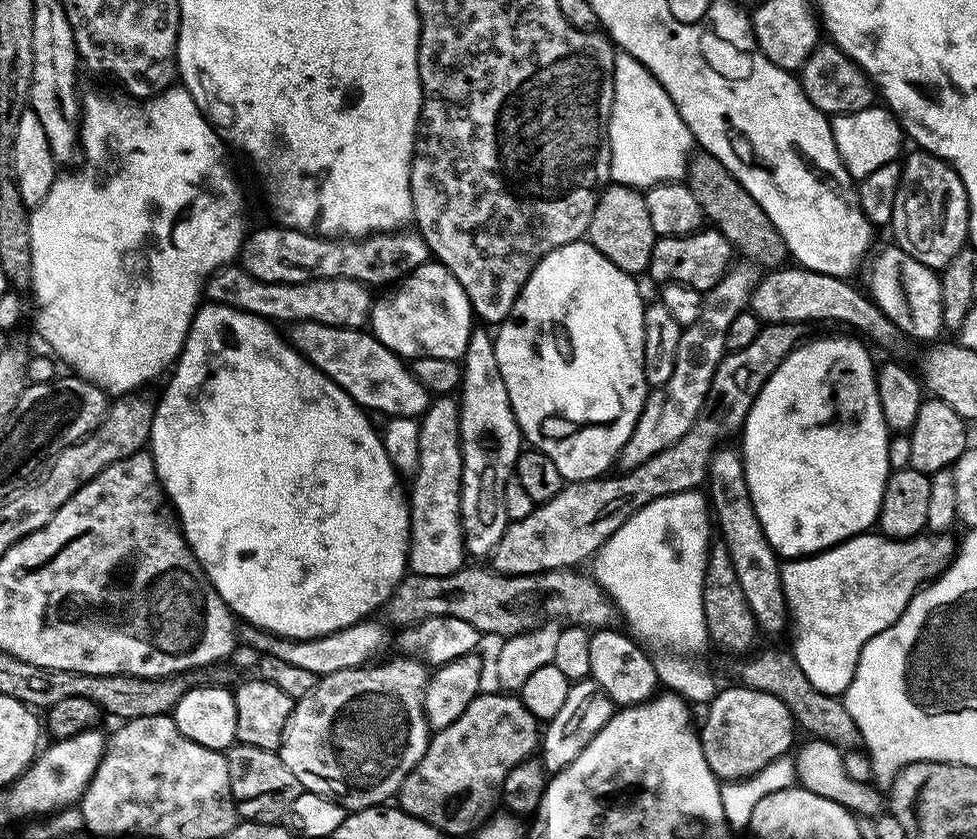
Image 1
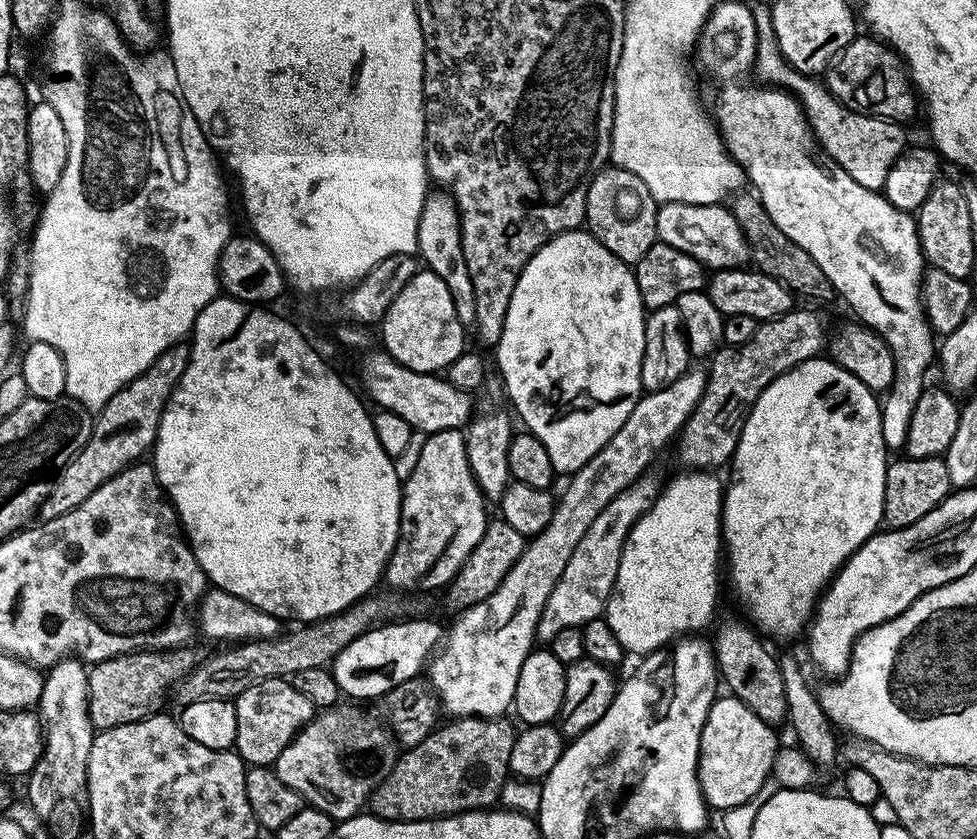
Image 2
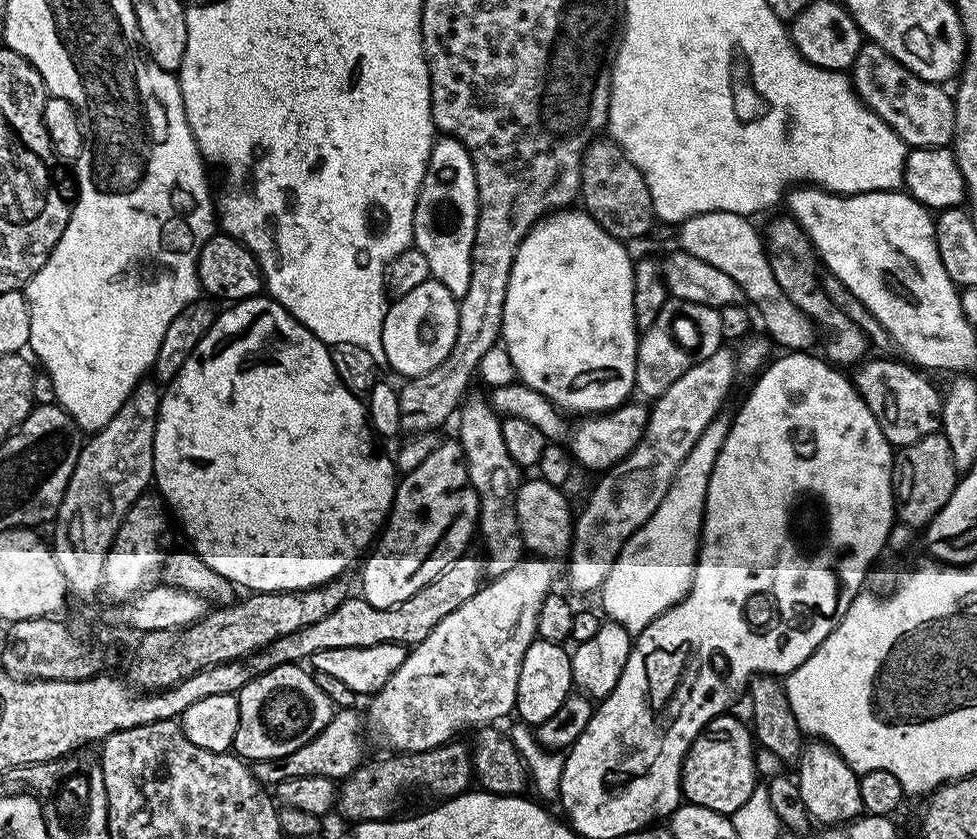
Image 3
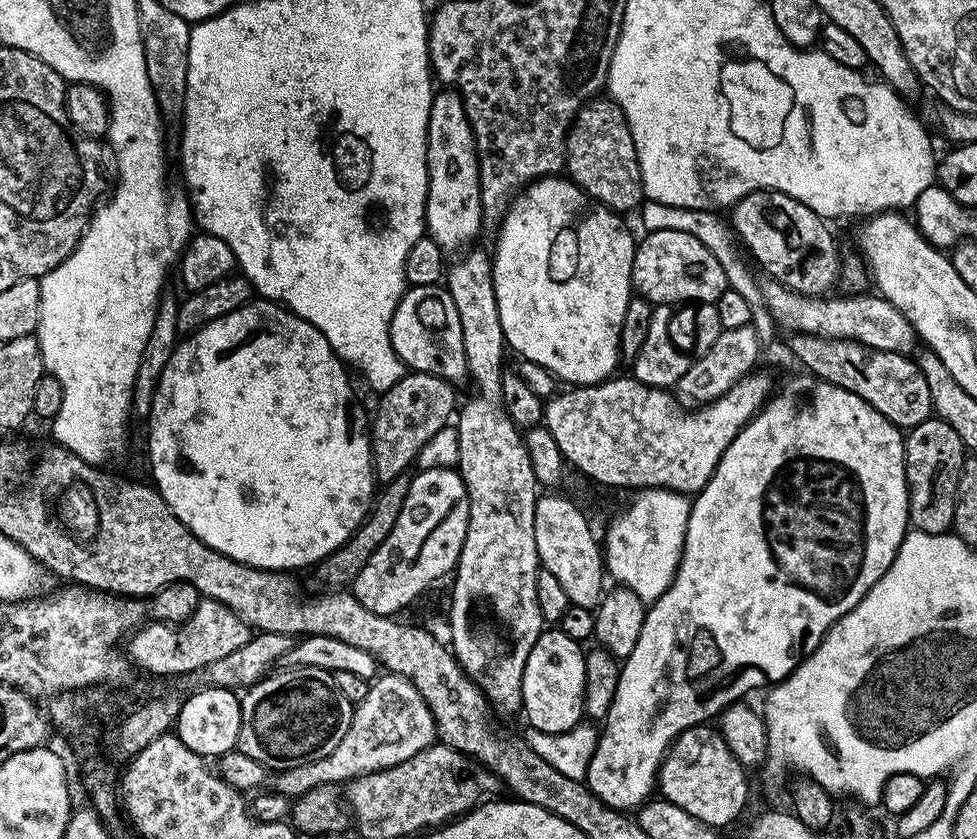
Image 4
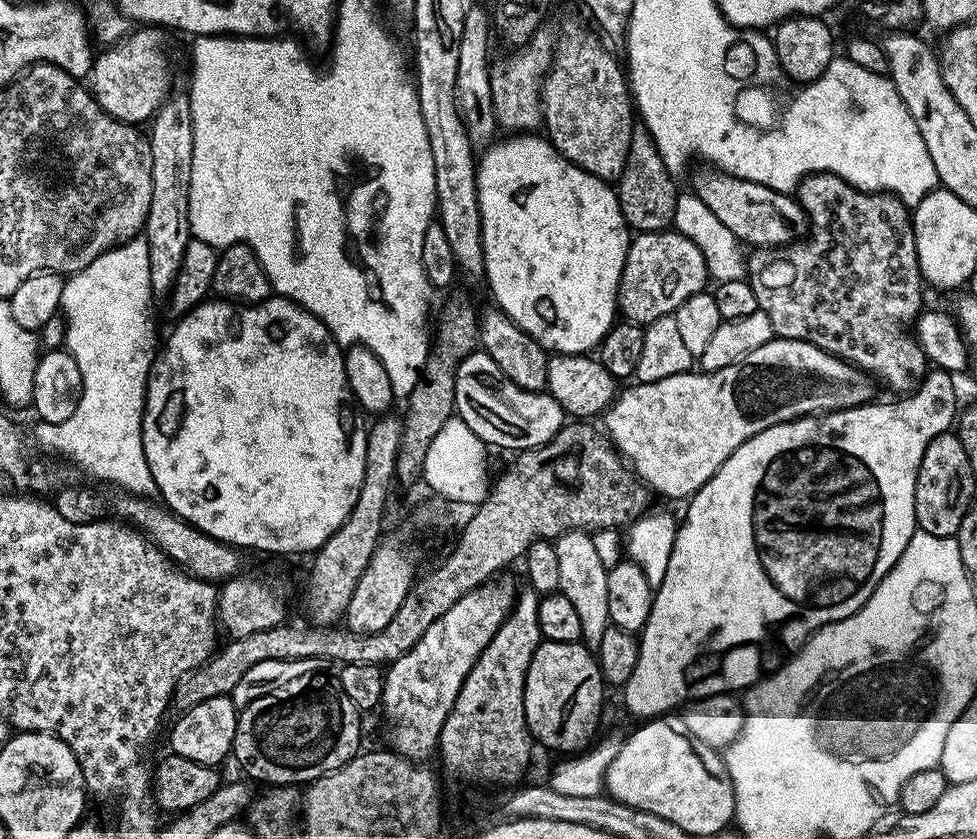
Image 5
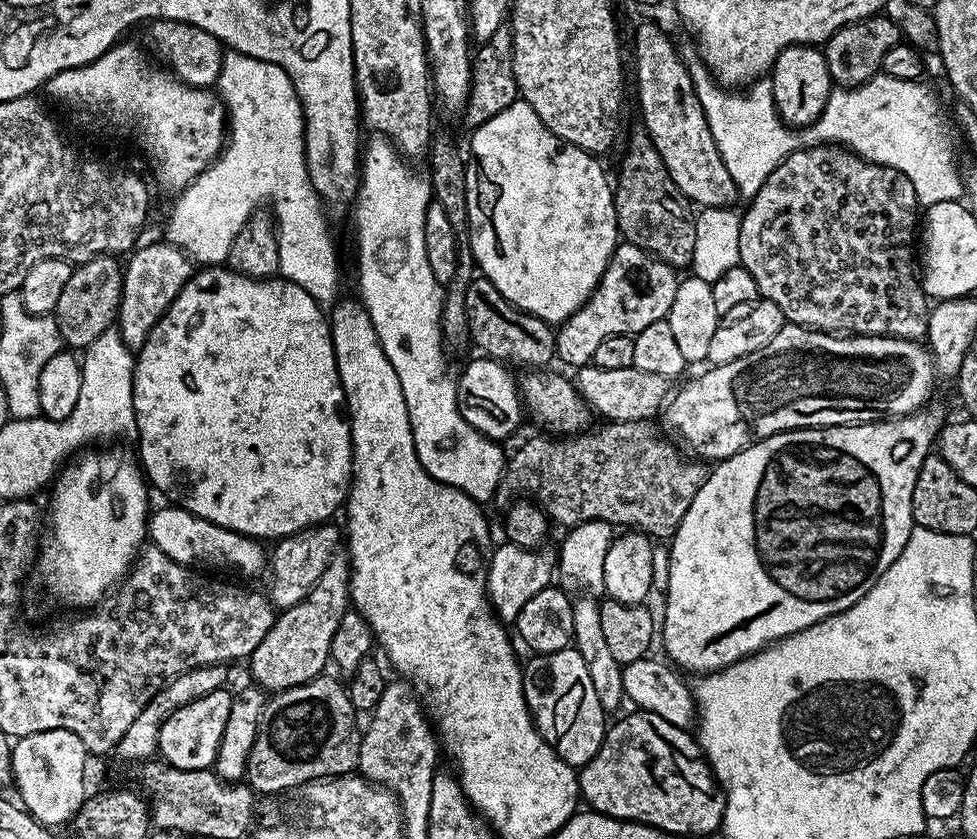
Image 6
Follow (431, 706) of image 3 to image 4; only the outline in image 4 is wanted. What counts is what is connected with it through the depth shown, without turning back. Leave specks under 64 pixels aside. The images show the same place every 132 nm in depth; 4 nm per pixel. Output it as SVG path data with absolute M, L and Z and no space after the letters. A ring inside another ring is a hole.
M380 674L369 683L366 698L353 707L350 726L342 742L338 742L334 754L326 754L326 758L318 758L309 764L277 771L273 780L271 777L270 788L272 792L295 798L306 794L306 790L314 790L314 786L343 785L358 776L398 766L398 762L414 758L414 754L434 743L437 743L434 718L420 691L406 678Z

